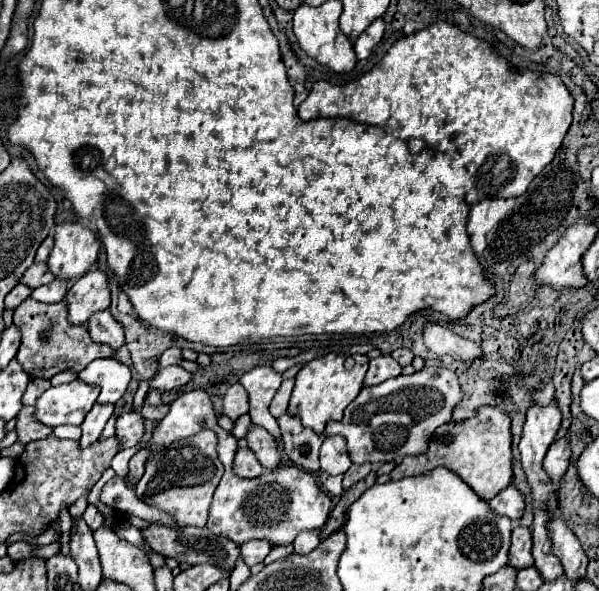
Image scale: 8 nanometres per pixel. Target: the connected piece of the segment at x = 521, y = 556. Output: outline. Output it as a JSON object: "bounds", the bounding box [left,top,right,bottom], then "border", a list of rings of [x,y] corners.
{"bounds":[509,526,533,570],"border":[[[523,526],[513,528],[511,536],[511,548],[509,548],[509,564],[517,570],[533,566],[533,556],[531,556],[531,530]]]}

